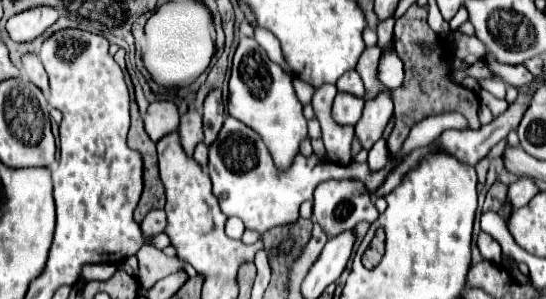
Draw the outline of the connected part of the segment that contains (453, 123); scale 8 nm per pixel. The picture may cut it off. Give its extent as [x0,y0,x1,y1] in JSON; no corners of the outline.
[208,113,466,235]

